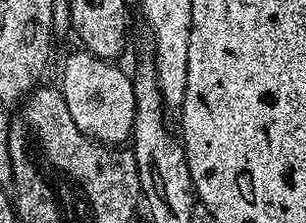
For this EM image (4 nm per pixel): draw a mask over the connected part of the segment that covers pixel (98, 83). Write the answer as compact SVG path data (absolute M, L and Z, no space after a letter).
M83 47L77 48L77 53L70 54L64 61L64 74L60 77L58 88L61 95L66 99L66 107L70 107L70 115L74 118L74 123L77 124L78 131L82 131L82 135L86 135L95 141L101 141L103 145L115 145L120 147L123 146L132 136L132 128L134 127L134 119L136 118L136 104L134 103L134 87L132 86L131 76L129 76L127 72L123 73L118 66L119 64L111 61L103 61L98 57L98 55L87 53Z

